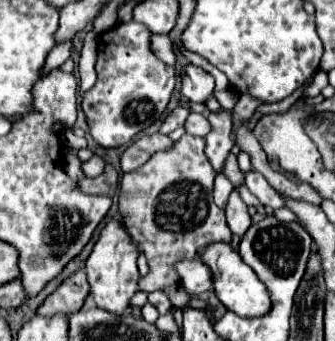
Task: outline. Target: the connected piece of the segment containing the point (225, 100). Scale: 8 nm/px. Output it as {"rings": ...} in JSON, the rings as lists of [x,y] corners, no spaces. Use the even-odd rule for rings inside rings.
{"rings":[[[217,91],[217,93],[215,93],[215,99],[217,99],[217,101],[231,113],[231,117],[233,117],[233,107],[237,105],[239,97],[233,95],[231,91]]]}

